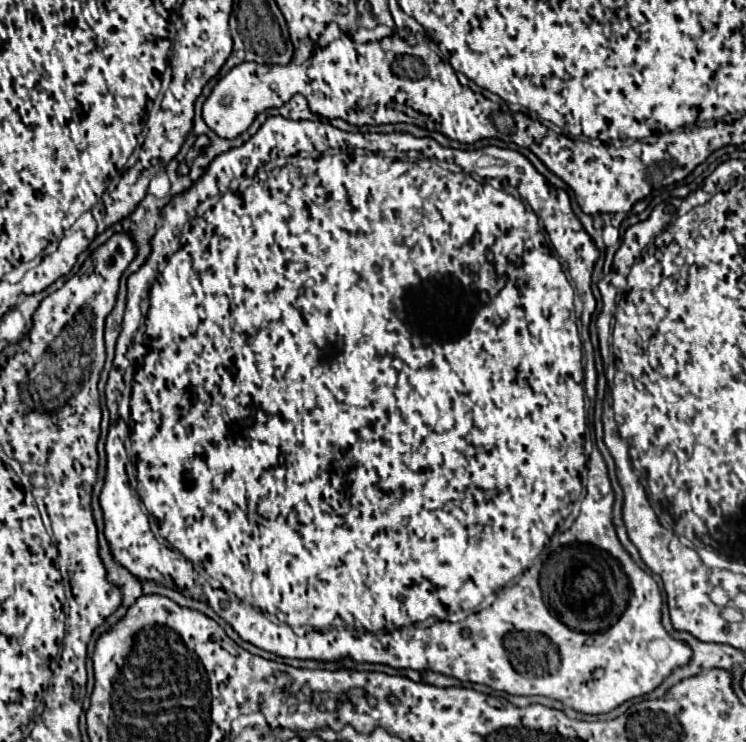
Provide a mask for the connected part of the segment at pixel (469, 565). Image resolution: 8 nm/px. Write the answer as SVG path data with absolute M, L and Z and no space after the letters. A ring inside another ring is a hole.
M269 116L269 118L267 118L267 120L265 120L265 124L263 124L263 126L261 126L261 128L259 128L259 130L257 130L257 134L255 134L255 136L251 136L251 138L249 138L249 140L247 140L247 142L245 142L245 144L243 144L243 146L239 146L239 148L231 148L231 150L227 150L227 152L223 152L223 154L219 154L219 156L217 156L217 158L215 158L215 160L213 160L213 162L211 162L211 166L209 166L209 168L207 168L207 170L205 170L205 174L203 174L203 176L201 176L201 178L199 178L199 182L197 182L197 184L193 184L193 186L191 186L191 188L189 188L189 190L187 190L187 192L183 192L183 194L179 194L179 196L173 196L173 200L171 200L171 202L169 202L169 204L167 204L167 206L165 206L165 210L163 210L163 226L161 226L161 228L159 228L159 230L157 230L157 232L155 232L155 236L153 236L153 240L151 240L151 248L153 248L153 252L151 252L151 256L149 256L149 260L147 260L147 262L145 262L145 264L143 264L143 266L141 266L141 268L139 268L139 272L135 272L135 274L131 274L131 276L129 276L129 280L127 280L127 290L129 290L129 296L127 296L127 306L125 306L125 312L124 312L124 317L123 317L123 321L122 321L122 324L121 324L121 336L119 336L119 340L117 340L117 343L116 343L116 347L115 347L115 355L114 355L114 360L113 360L113 367L114 367L114 369L115 369L115 370L111 370L111 371L110 371L110 373L109 373L109 376L108 376L108 380L107 380L107 383L106 383L106 389L105 389L105 397L106 397L106 405L107 405L107 408L108 408L108 409L109 409L109 410L111 410L111 409L119 409L119 405L120 405L120 402L121 402L121 400L122 400L122 393L123 393L123 390L124 390L124 387L125 387L125 384L124 384L124 380L123 380L123 379L124 379L124 373L125 373L125 369L126 369L126 368L127 368L127 367L128 367L128 366L129 366L129 365L130 365L130 364L133 364L133 370L135 370L135 372L133 372L133 382L131 382L131 398L129 398L129 425L128 425L128 424L127 424L127 423L126 423L126 422L125 422L125 421L124 421L124 420L123 420L123 419L122 419L122 418L121 418L121 417L119 417L119 418L118 418L118 421L117 421L117 424L116 424L116 425L110 425L110 428L109 428L109 432L108 432L108 435L107 435L107 439L106 439L106 443L105 443L105 451L106 451L106 462L107 462L107 463L106 463L106 476L105 476L105 480L104 480L104 485L103 485L103 490L101 490L101 496L99 496L99 500L101 500L101 508L103 508L103 520L105 520L105 536L107 536L107 540L109 540L109 544L111 544L111 550L113 550L113 554L115 554L115 560L117 560L117 562L119 562L119 564L123 564L123 566L125 566L125 568L127 568L127 570L129 570L129 572L131 572L131 574L133 574L133 576L137 576L137 578L141 578L141 580L155 580L155 582L161 582L161 584L163 584L163 586L169 586L169 588L175 588L175 590L179 590L179 592L183 592L183 594L185 594L185 596L191 596L191 598L195 598L195 600L201 600L201 602L207 602L207 604L209 604L209 606L211 606L211 608L213 608L213 610L215 610L215 612L217 612L217 614L219 614L219 616L221 616L221 618L223 618L223 620L225 620L225 622L229 622L229 624L231 624L231 626L233 626L233 630L235 630L235 632L237 632L237 634L239 634L239 636L241 636L241 638L243 638L243 640L247 640L247 642L251 642L251 644L255 644L255 646L257 646L257 648L263 648L263 650L267 650L267 652L273 652L273 654L277 654L277 656L281 656L281 658L301 658L301 660L307 660L307 658L311 658L311 660L325 660L325 662L329 662L329 660L339 660L339 658L345 658L345 656L349 656L349 658L353 658L353 660L357 660L357 662L371 662L371 664L375 664L375 662L377 662L377 664L387 664L387 666L391 666L391 668L411 668L411 670L419 670L419 672L421 672L421 670L433 670L433 672L439 672L439 674L445 674L445 676L455 676L455 678L459 678L459 680L461 680L461 682L477 682L477 684L485 684L485 686L491 686L491 688L495 688L495 690L499 690L499 692L507 692L507 694L517 694L517 696L531 696L531 694L539 694L539 696L547 696L547 698L553 698L553 700L559 700L559 702L563 702L563 704L565 704L565 706L569 706L569 708L573 708L573 710L577 710L577 712L583 712L583 714L605 714L605 712L609 712L609 710L613 710L613 708L617 708L617 706L619 706L619 704L623 704L623 702L627 702L627 700L631 700L631 698L637 698L637 696L645 696L645 694L649 694L649 692L651 692L651 690L655 690L655 688L657 688L657 686L659 686L659 684L661 684L661 682L663 682L663 680L665 680L665 678L667 678L667 676L669 676L669 674L671 674L671 672L673 672L673 670L675 670L675 668L679 668L679 666L687 666L687 664L689 664L689 662L691 662L691 656L693 656L693 652L691 652L691 648L689 648L689 644L685 644L685 642L681 642L681 640L675 640L675 638L671 638L671 636L669 636L669 634L667 634L667 630L665 630L665 628L663 628L663 624L661 624L661 594L659 594L659 588L657 588L657 584L655 584L655 582L653 582L653 578L651 578L651 576L647 576L647 574L645 574L645 572L643 572L643 570L641 570L641 568L639 568L639 566L637 566L637 564L633 564L633 560L631 560L631 556L629 556L629 554L627 554L627 552L625 552L625 550L623 550L623 546L621 546L621 542L619 542L619 540L617 540L617 534L615 534L615 528L613 528L613 524L611 524L611 506L613 506L613 490L612 490L612 487L611 487L611 483L610 483L610 480L609 480L609 476L608 476L608 469L607 469L607 465L606 465L606 463L605 463L605 461L604 461L604 459L603 459L603 456L602 456L602 454L601 454L601 453L600 453L600 451L599 451L599 450L598 450L598 448L597 448L597 447L596 447L596 446L595 446L595 447L594 447L594 449L593 449L593 451L592 451L592 453L591 453L591 454L590 454L590 456L589 456L589 462L587 462L587 456L585 456L585 450L583 450L583 436L585 436L585 428L587 428L587 414L585 414L585 394L583 394L583 383L584 383L584 387L585 387L585 368L584 368L584 379L583 379L583 364L581 364L581 344L583 344L583 360L593 360L593 358L595 358L595 350L593 350L593 346L592 346L592 344L591 344L591 340L590 340L590 333L589 333L589 325L590 325L590 322L591 322L591 319L592 319L592 315L593 315L593 313L594 313L594 312L595 312L595 309L596 309L596 300L595 300L595 298L594 298L594 296L593 296L593 293L592 293L592 290L591 290L591 276L592 276L592 272L593 272L593 269L594 269L594 266L595 266L595 262L597 262L597 258L599 258L599 250L597 250L597 246L595 246L595 242L593 242L593 238L591 238L591 236L589 236L589 234L587 234L587 232L585 232L585 228L583 228L583 226L582 226L582 224L581 224L581 222L579 222L579 220L577 220L577 218L575 218L575 214L573 214L573 210L571 210L571 202L569 202L569 196L567 196L567 192L563 192L563 190L559 190L559 188L553 188L553 186L551 186L551 185L550 185L550 184L549 184L549 183L548 183L548 184L547 184L547 180L546 180L546 179L545 179L545 177L544 177L544 176L543 176L543 175L541 175L541 174L540 174L540 173L539 173L539 172L538 172L538 171L537 171L537 170L536 170L536 169L535 169L535 167L534 167L534 166L533 166L533 165L532 165L532 164L531 164L531 162L530 162L530 161L529 161L529 160L528 160L528 159L527 159L527 158L526 158L526 157L525 157L525 156L523 156L523 155L522 155L522 154L521 154L521 153L519 153L519 152L517 152L517 151L515 151L515 150L511 150L511 149L508 149L508 148L500 148L500 147L497 147L497 146L493 146L493 145L489 145L489 146L487 146L487 147L485 147L485 148L482 148L482 149L479 149L479 150L474 150L474 149L472 149L472 150L459 150L459 149L453 149L453 148L443 148L443 146L441 146L441 144L437 144L437 142L435 142L435 140L433 140L433 138L415 138L415 136L411 136L411 134L407 134L407 132L391 132L391 134L371 134L371 132L367 132L367 134L361 134L361 132L343 132L343 130L339 130L339 128L335 128L335 126L331 126L331 124L329 124L329 122L321 122L321 120L315 120L315 122L313 122L313 120L297 120L297 122L295 122L295 120L287 120L287 118L283 118L283 116ZM493 178L498 178L498 179L500 179L500 180L501 180L501 182L503 182L503 184L505 184L505 182L506 182L506 183L507 183L507 184L508 184L508 185L510 185L510 186L512 186L512 187L514 187L514 188L515 188L515 189L516 189L516 190L517 190L517 191L518 191L518 192L519 192L519 193L520 193L520 195L521 195L521 196L522 196L522 197L523 197L523 198L524 198L524 199L526 199L526 200L527 200L527 202L528 202L528 203L529 203L529 205L530 205L530 207L531 207L531 210L527 210L527 208L525 208L525 206L523 206L523 202L521 202L521 200L517 200L517 198L513 198L513 196L511 196L511 194L507 194L507 192L505 192L505 190L497 190L497 188L493 188L493 186L491 186L491 184L489 184L489 182L487 182L487 180L489 180L489 179L493 179ZM555 254L559 254L559 256L560 256L560 257L561 257L561 260L563 260L563 264L561 264L561 262L559 262L559 260L557 260L557 258L555 258ZM565 270L567 270L567 272L569 272L569 276L571 276L571 280L573 280L573 282L575 282L575 286L576 286L576 288L577 288L577 292L578 292L578 294L579 294L579 295L580 295L580 296L581 296L581 299L582 299L582 301L583 301L583 312L582 312L582 315L581 315L581 318L577 318L577 316L575 316L575 308L573 308L573 286L571 286L571 284L569 284L569 280L567 280L567 276L565 276ZM585 464L587 464L587 485L586 485L586 494L585 494L585 496L583 496L583 500L581 500L581 512L579 512L579 516L577 516L577 518L575 518L575 520L573 520L573 524L571 524L571 528L567 528L567 530L565 530L565 532L561 532L561 534L559 534L559 532L557 532L557 530L559 530L559 526L561 526L561 522L563 522L563 520L565 520L565 518L567 518L567 517L568 517L568 516L569 516L569 514L571 514L571 508L573 508L573 504L575 504L575 502L577 502L577 498L579 498L579 494L581 494L581 490L583 490L583 486L581 486L581 472L583 472L583 470L585 470ZM128 470L130 470L130 472L133 472L133 471L134 471L134 479L133 479L133 480L131 480L131 479L130 479L130 478L127 478L127 476L128 476L128 473L127 473L127 472L128 472ZM555 532L557 532L557 540L559 540L559 536L561 536L561 544L559 544L559 546L569 546L569 544L571 544L571 542L577 542L577 544L593 544L593 546L591 546L591 550L597 550L597 548L601 548L601 550L605 550L605 552L601 552L601 554L579 554L579 556L577 556L577 558L579 558L579 560L577 560L577 562L581 562L581 558L585 558L585 560L583 560L583 562L589 562L589 564L569 564L569 568L567 568L567 570L573 570L573 572L593 572L593 574L583 574L583 578L595 578L595 580L591 580L591 582L595 582L595 588L593 588L593 590L597 590L597 592L599 592L599 578L601 578L601 572L599 572L599 566L607 566L607 560L603 560L603 558L605 558L605 556L607 556L607 558L609 558L609 554L611 554L611 556L613 556L613 558L615 558L615 560L619 560L619 564L621 564L621 568L623 568L623 572L625 572L625 574L627 574L627 578L629 578L629 590L631 590L631 598L629 598L629 604L627 604L627 608L625 608L625 612L623 612L623 614L621 614L621 616L619 616L619 620L617 620L617 624L613 624L613 628L607 628L607 630L603 630L603 632L595 632L595 634L593 634L593 632L577 632L577 630L571 630L571 628L565 628L565 624L561 624L561 620L557 620L557 618L555 618L555 612L553 612L553 610L551 610L551 606L549 606L549 604L547 604L547 600L543 600L543 598L545 598L545 596L541 596L541 594L545 594L545 592L543 592L543 590L541 590L541 588L537 588L537 564L533 564L533 560L535 560L535 558L537 558L537 556L539 556L539 554L541 554L541 552L543 552L543 550L545 550L545 548L547 548L547 546L549 546L549 544L551 544L551 538L553 538L553 536L555 536ZM459 610L471 610L471 614L469 614L469 616L467 616L467 618L465 618L465 620L463 620L463 622L449 622L449 620L447 620L447 616L449 616L449 614L455 614L455 612L459 612ZM427 618L431 618L431 620L435 620L435 624L431 624L431 626L427 626L427 628L415 628L415 624L417 624L417 622L419 622L419 624L423 624L423 622L425 622L425 620L427 620ZM463 630L469 630L469 632L471 632L471 636L469 636L469 638L463 638L463 634L461 634L461 632L463 632Z

